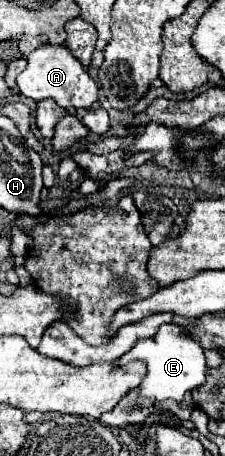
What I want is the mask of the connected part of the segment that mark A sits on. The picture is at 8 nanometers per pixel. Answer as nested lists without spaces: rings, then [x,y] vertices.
[[[44,44],[32,54],[28,54],[28,66],[24,72],[16,78],[20,94],[40,102],[44,98],[56,100],[62,108],[74,106],[74,108],[90,108],[94,102],[98,102],[98,84],[88,76],[86,68],[72,56],[72,52],[66,46],[52,46]]]

